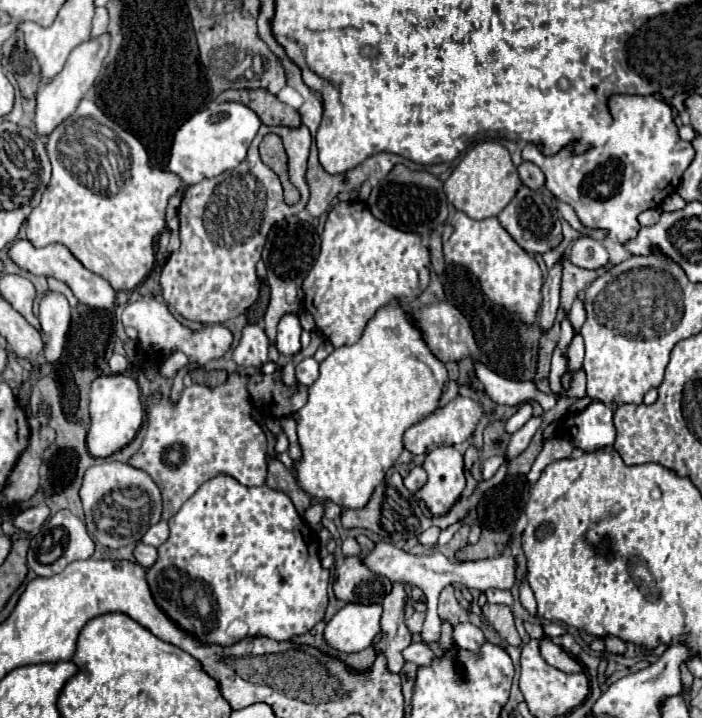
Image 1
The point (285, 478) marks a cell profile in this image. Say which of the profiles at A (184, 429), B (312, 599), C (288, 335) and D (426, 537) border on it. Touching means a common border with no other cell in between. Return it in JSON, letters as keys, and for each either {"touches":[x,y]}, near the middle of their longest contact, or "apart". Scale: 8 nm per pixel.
{"A":{"touches":[266,471]},"B":{"touches":[285,495]},"C":"apart","D":"apart"}

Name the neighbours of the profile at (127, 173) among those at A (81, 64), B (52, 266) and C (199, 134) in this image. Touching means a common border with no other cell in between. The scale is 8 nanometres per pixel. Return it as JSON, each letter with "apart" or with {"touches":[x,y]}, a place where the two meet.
{"A":{"touches":[65,118]},"B":{"touches":[77,259]},"C":{"touches":[177,175]}}

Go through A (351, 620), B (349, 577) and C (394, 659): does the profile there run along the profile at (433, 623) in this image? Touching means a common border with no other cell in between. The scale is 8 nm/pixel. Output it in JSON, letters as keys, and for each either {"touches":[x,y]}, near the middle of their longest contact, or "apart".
{"A":"apart","B":{"touches":[375,571]},"C":{"touches":[400,581]}}

